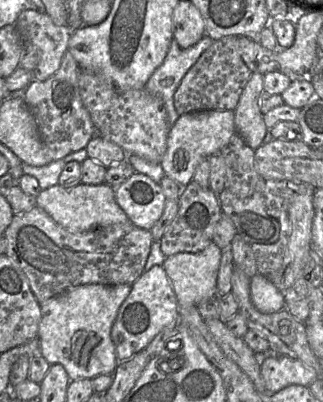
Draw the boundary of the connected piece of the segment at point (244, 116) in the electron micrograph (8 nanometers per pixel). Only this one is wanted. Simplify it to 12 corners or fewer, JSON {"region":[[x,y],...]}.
{"region":[[252,72],[234,110],[253,150],[269,130],[259,107],[264,75]]}

